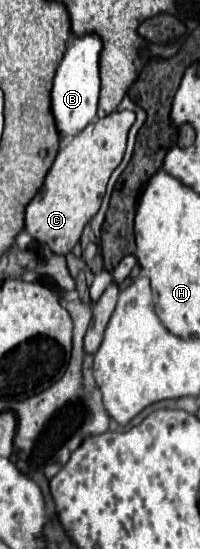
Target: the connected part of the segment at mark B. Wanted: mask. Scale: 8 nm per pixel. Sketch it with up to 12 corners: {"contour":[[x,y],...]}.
{"contour":[[74,37],[56,69],[60,137],[96,115],[102,39]]}

